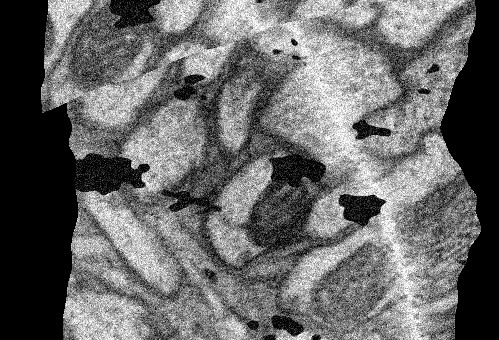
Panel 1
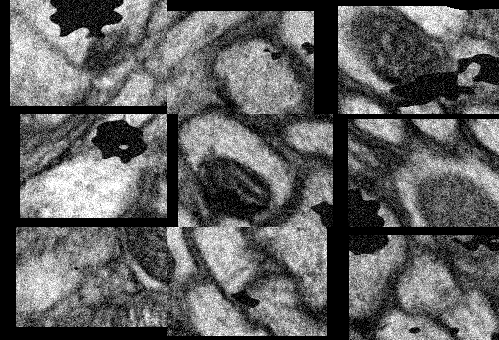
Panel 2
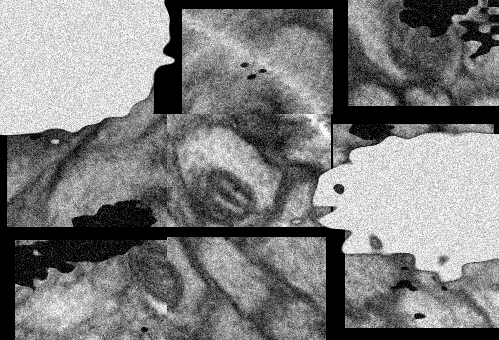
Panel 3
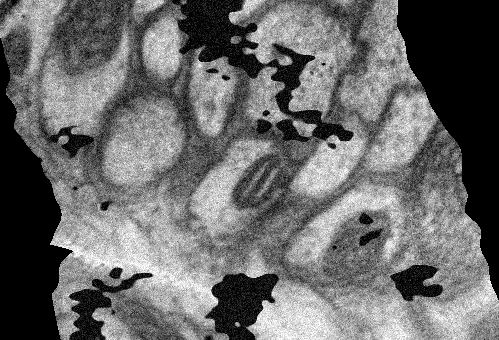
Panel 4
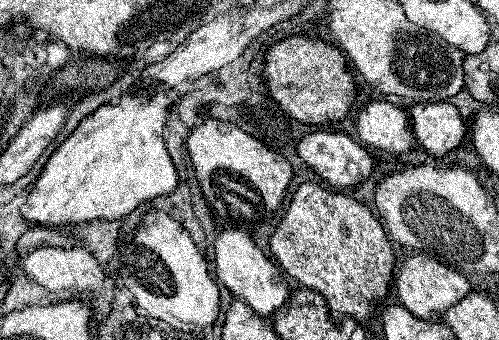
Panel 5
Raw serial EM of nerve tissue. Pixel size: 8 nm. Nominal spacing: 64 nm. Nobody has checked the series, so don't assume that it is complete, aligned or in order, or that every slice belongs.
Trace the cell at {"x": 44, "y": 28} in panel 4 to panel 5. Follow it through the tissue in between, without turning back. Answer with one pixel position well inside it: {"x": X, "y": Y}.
{"x": 432, "y": 0}

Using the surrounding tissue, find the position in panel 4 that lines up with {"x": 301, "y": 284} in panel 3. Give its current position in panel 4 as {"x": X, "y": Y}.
{"x": 324, "y": 100}

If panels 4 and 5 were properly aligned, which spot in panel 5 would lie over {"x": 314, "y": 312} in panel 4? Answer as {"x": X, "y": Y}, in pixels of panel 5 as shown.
{"x": 95, "y": 210}

